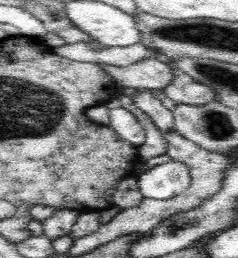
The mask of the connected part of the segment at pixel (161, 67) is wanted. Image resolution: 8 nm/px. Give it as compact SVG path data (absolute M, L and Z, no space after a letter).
M153 55L128 67L99 65L113 77L120 90L134 88L139 91L156 88L164 91L173 81L174 69Z

